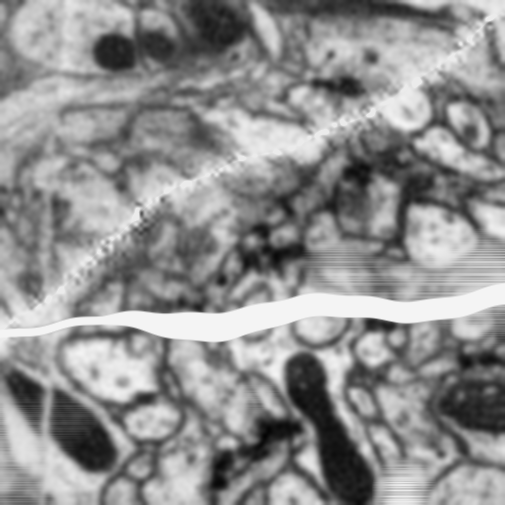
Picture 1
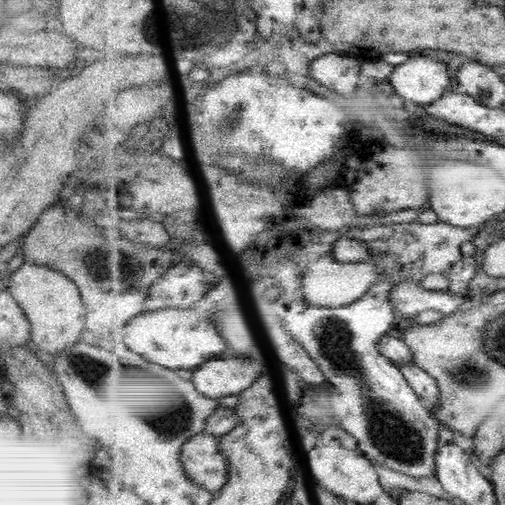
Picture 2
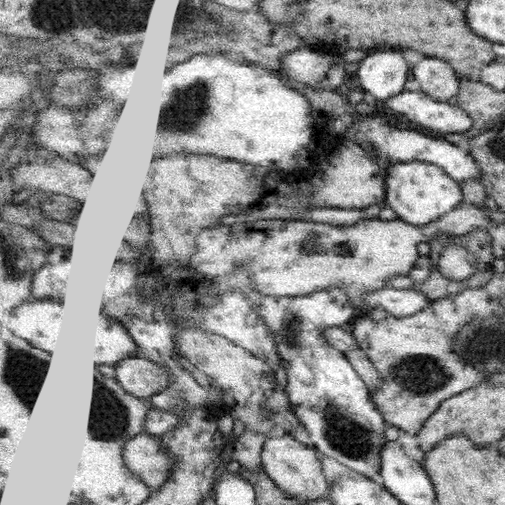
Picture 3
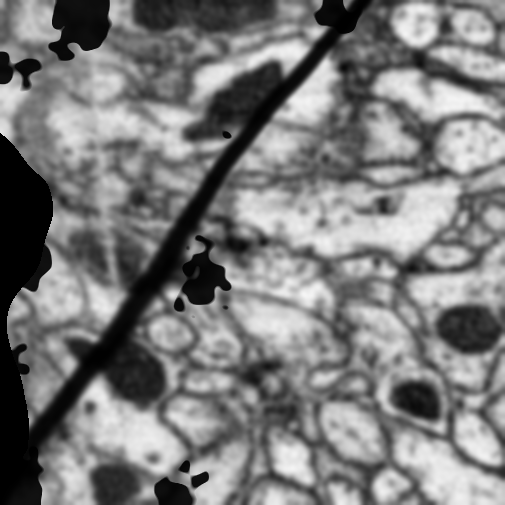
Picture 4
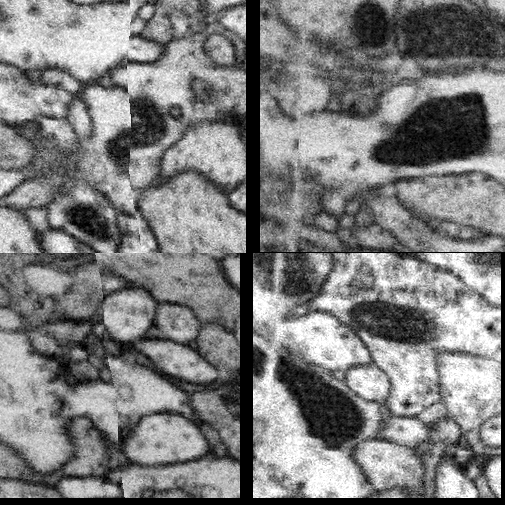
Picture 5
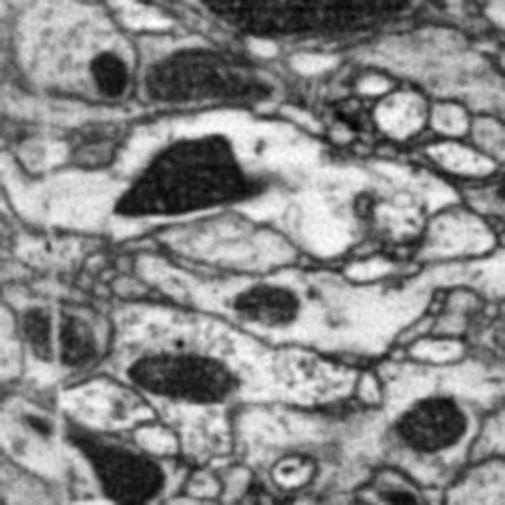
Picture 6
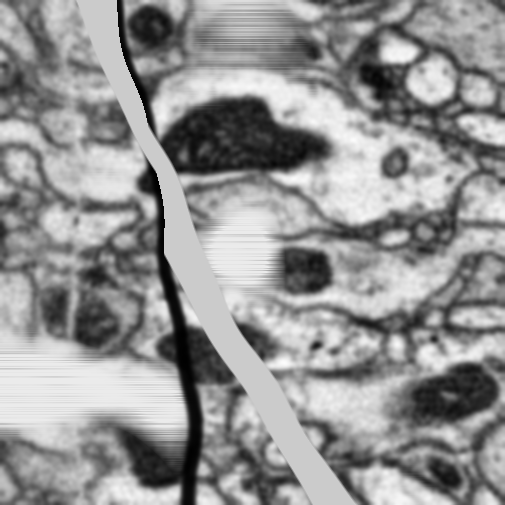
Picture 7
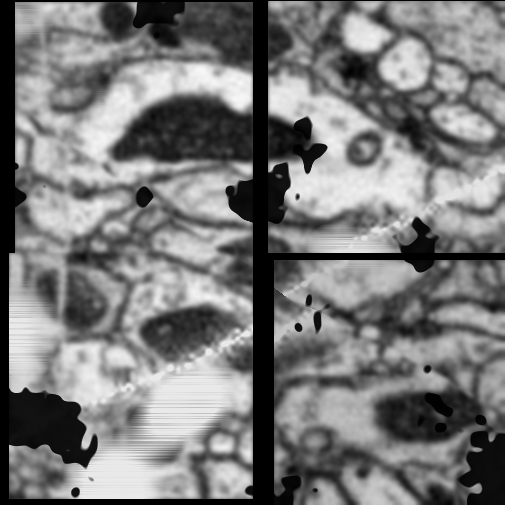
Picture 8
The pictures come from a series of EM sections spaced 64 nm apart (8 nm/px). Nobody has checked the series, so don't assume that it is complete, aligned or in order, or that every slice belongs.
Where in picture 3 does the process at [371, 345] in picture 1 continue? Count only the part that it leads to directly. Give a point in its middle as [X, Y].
[401, 303]

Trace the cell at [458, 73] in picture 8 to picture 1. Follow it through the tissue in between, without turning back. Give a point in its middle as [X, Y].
[470, 122]

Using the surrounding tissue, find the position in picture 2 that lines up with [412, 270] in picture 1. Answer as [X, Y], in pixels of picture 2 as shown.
[441, 231]

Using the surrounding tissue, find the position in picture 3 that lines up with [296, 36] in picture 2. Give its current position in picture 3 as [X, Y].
[255, 26]

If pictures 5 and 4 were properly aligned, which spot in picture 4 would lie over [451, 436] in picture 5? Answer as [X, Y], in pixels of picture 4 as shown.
[272, 388]

